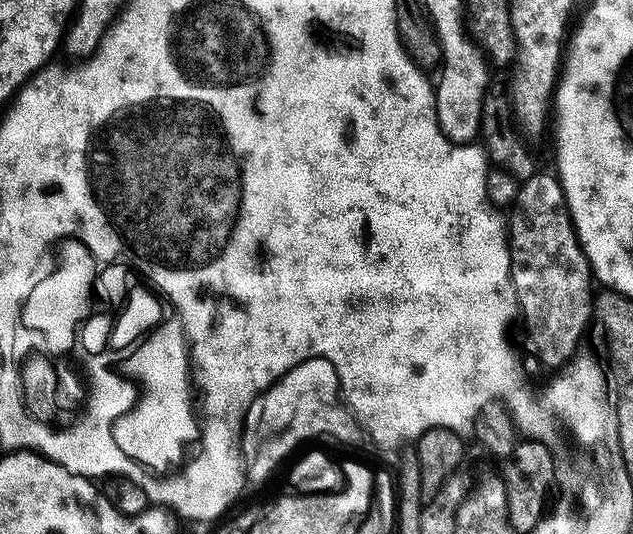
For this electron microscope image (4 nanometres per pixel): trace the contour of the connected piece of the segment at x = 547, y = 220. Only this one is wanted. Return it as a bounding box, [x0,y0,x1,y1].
[507,173,595,367]

